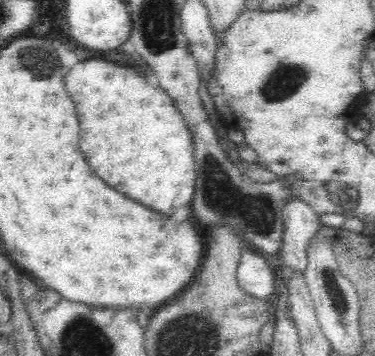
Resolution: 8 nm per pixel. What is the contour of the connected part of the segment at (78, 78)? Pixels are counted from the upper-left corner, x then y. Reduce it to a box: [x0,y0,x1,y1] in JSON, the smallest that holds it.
[64,58,197,216]

